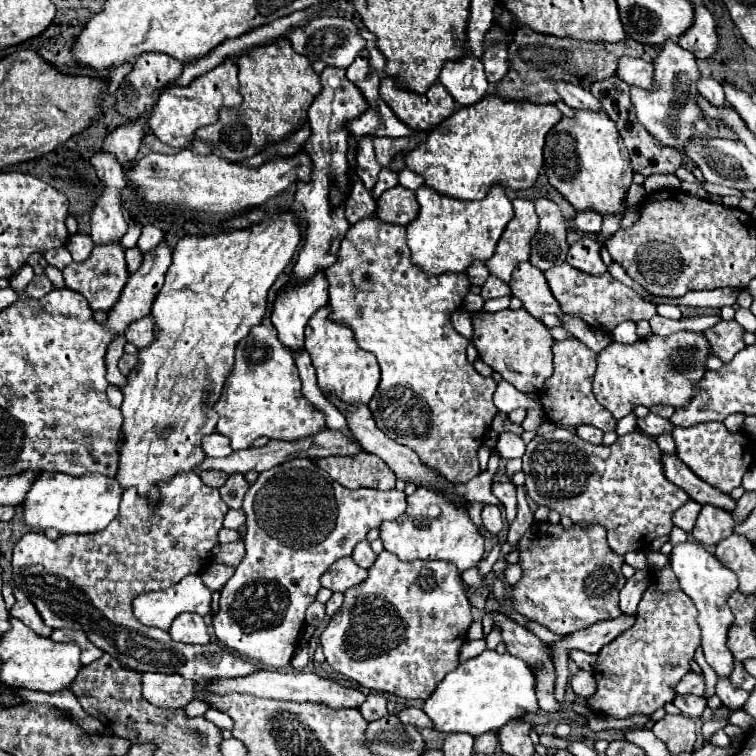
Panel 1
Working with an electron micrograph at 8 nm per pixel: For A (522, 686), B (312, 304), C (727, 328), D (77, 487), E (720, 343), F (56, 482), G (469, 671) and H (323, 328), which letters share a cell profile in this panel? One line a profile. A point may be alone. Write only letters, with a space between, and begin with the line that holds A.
A G
B
C E
D F
H

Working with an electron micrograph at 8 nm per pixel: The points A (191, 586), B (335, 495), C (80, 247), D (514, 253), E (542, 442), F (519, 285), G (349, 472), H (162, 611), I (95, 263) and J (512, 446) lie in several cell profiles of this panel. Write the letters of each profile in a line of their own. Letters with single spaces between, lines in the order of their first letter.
A H
B
C
D
E
F
G
I
J

